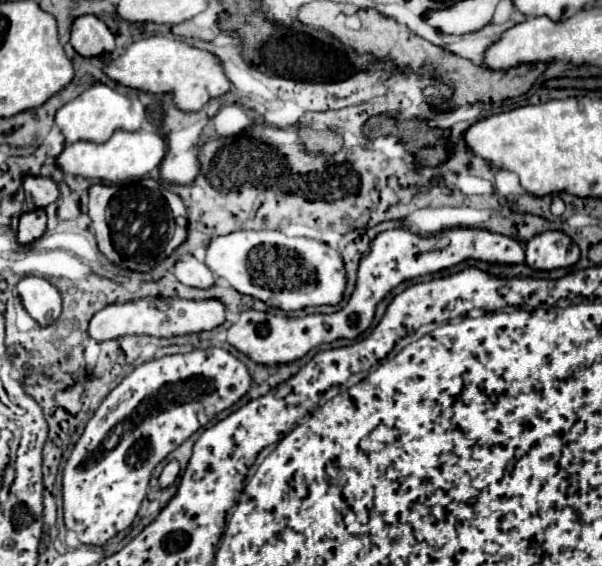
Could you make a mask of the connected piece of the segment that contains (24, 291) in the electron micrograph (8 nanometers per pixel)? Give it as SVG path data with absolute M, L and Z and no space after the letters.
M26 276L16 286L24 310L40 324L50 326L62 312L62 298L54 284L46 278Z

